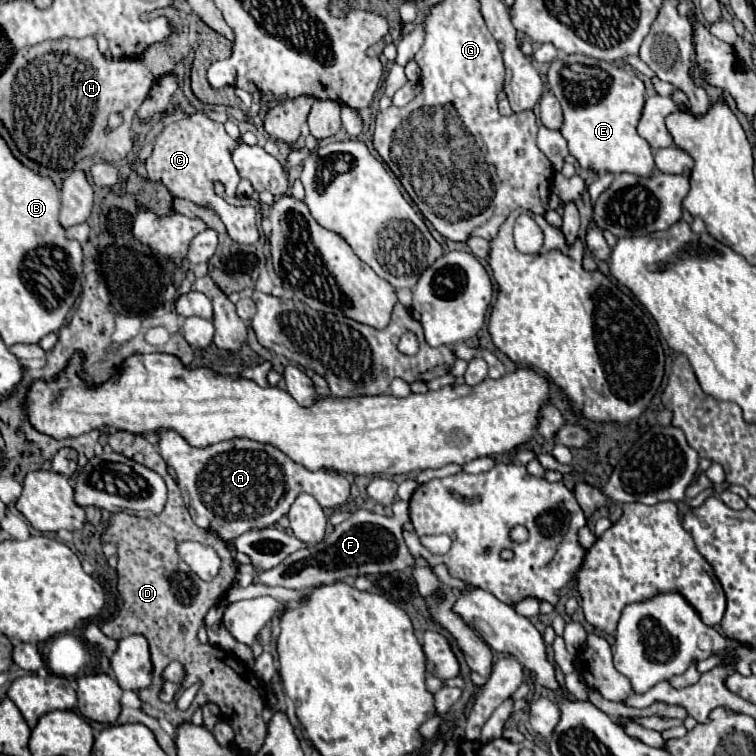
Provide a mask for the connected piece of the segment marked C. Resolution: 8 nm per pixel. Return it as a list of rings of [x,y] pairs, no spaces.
[[[192,113],[184,119],[172,121],[168,129],[160,131],[152,147],[152,155],[146,159],[146,171],[148,171],[148,179],[154,183],[162,183],[174,199],[182,197],[182,199],[192,201],[198,207],[212,209],[224,223],[232,241],[256,243],[260,234],[256,227],[254,208],[233,206],[214,193],[214,183],[220,181],[228,196],[237,195],[237,187],[241,178],[232,163],[232,147],[234,147],[234,139],[228,135],[222,123],[212,121],[204,113]]]

